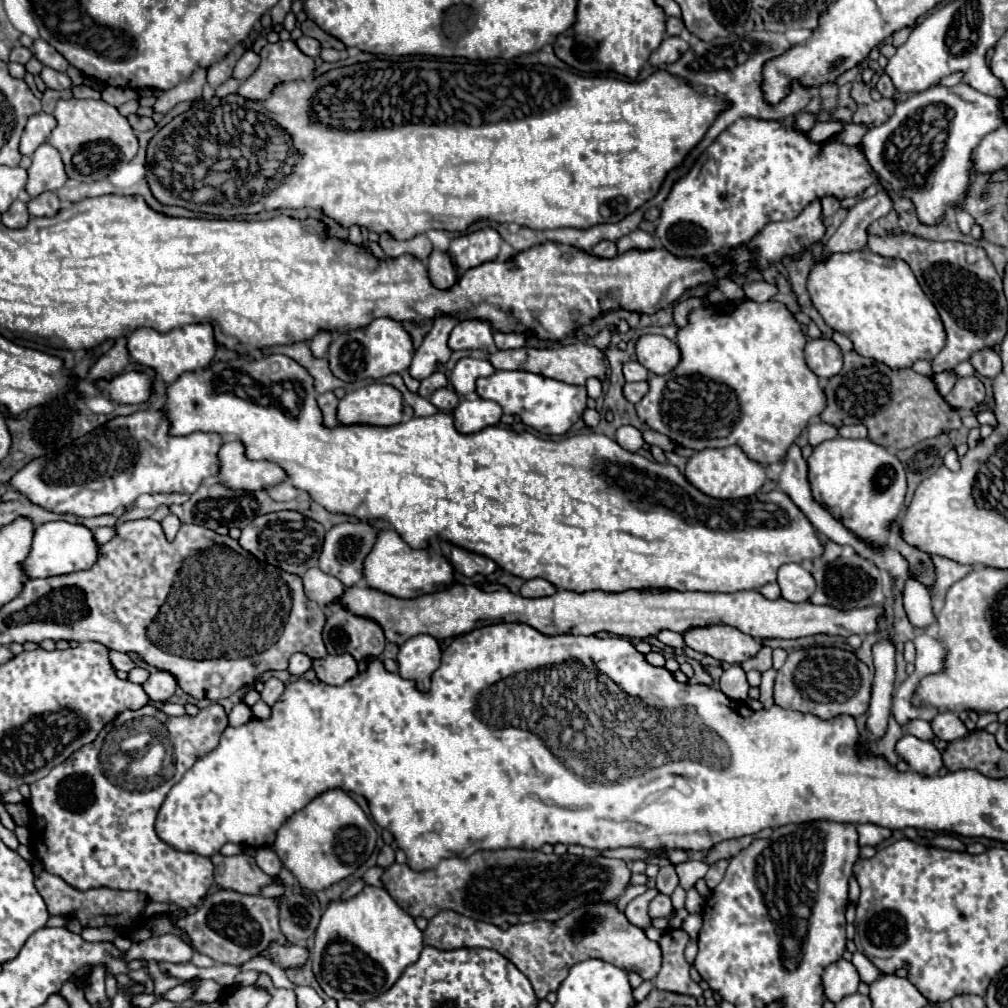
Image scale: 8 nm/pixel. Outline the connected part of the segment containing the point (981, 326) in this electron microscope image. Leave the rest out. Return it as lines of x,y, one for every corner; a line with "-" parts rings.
869,235
869,249
877,255
905,261
925,295
937,307
947,331
947,345
931,361
935,373
953,371
957,363
969,361
973,353
993,349
1005,339
1007,301
1003,295
1003,281
983,247
959,241
925,241
911,235

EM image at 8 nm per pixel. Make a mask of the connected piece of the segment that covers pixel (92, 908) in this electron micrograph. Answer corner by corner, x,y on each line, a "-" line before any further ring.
43,871
35,879
35,887
41,893
41,897
47,903
47,909
51,915
65,915
65,917
77,917
83,927
99,927
99,925
113,925
123,931
131,931
137,927
135,917
143,911
147,897
143,893
135,891
115,891
115,889
89,889
89,891
77,891
71,889
61,877
55,877
47,871

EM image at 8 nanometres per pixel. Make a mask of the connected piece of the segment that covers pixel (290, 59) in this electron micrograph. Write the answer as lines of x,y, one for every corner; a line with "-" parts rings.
295,41
267,43
261,49
259,69
249,79
243,81
237,93
251,101
265,101
271,97
273,89
279,83
309,79
313,77
313,71
315,71
313,59
303,55

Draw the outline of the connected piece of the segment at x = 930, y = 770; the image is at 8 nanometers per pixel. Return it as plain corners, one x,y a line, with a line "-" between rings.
903,735
897,743
897,753
909,763
909,767
921,775
935,775
941,767
941,753
931,741
921,741
911,735

